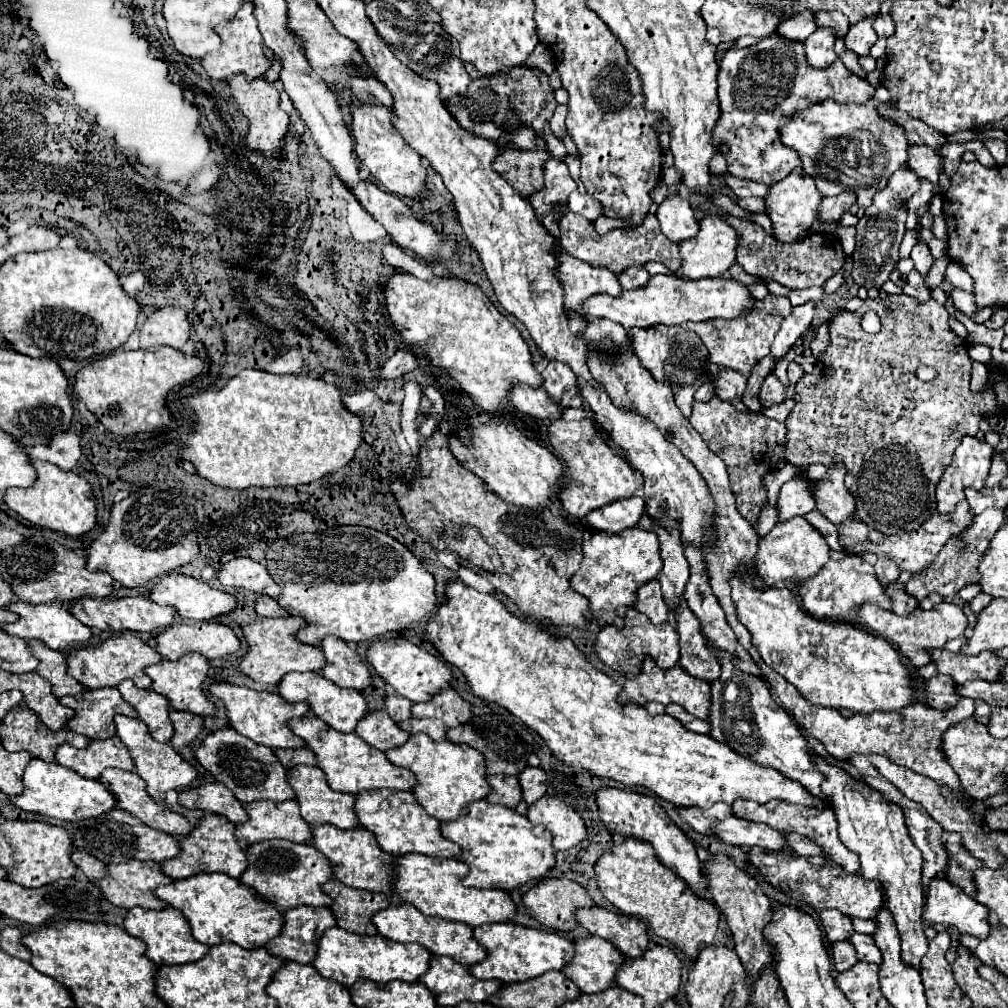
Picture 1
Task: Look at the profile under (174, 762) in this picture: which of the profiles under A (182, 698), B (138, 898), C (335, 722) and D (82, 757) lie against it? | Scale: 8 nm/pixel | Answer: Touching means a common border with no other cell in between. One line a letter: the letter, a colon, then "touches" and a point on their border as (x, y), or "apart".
A: apart
B: apart
C: apart
D: touches (128, 751)

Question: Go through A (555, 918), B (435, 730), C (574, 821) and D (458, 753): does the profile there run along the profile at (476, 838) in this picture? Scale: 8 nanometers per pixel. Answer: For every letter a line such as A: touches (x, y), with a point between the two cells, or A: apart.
A: touches (537, 880)
B: apart
C: touches (546, 828)
D: touches (463, 810)

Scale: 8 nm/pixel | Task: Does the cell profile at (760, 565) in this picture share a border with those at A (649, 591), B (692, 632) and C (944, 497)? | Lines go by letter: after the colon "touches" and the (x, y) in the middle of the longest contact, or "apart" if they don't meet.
A: apart
B: apart
C: apart

